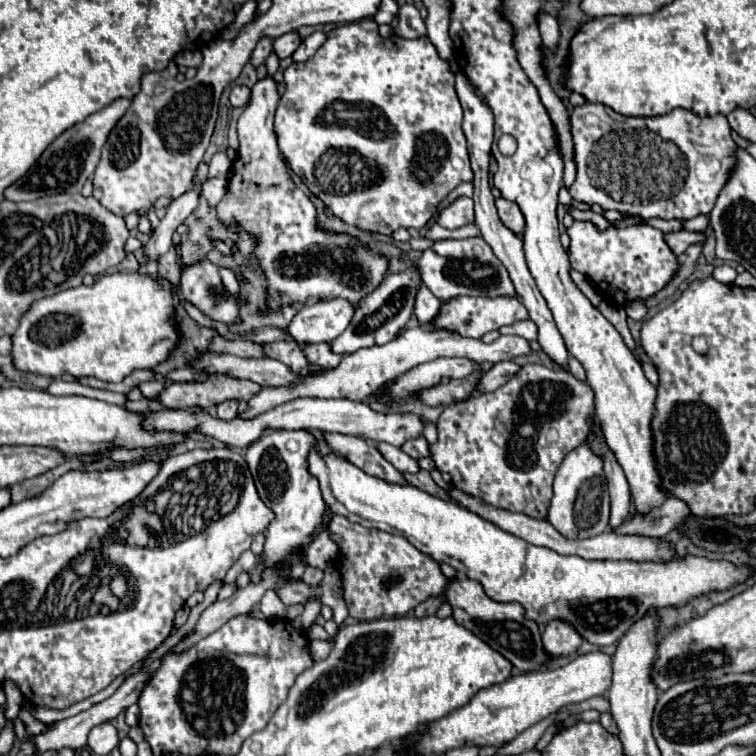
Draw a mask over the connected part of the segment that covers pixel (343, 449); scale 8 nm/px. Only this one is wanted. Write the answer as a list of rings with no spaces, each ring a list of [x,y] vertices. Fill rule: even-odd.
[[[327,434],[325,440],[337,454],[343,454],[357,468],[365,470],[365,474],[375,478],[385,478],[385,482],[401,482],[401,486],[409,484],[405,476],[377,452],[373,442],[345,434]]]

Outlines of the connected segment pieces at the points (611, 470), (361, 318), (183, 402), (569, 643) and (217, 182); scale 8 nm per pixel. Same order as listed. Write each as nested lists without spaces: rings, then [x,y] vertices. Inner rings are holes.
[[[595,440],[591,446],[605,460],[605,474],[607,474],[609,496],[611,496],[609,526],[617,528],[629,516],[629,510],[631,510],[631,490],[629,490],[629,484],[627,484],[627,478],[625,478],[621,466],[617,464],[615,456],[611,454],[611,450],[607,448],[605,440]]]
[[[409,268],[405,272],[399,272],[399,274],[391,274],[385,278],[385,282],[381,282],[381,286],[377,290],[373,290],[373,294],[367,294],[349,328],[337,336],[333,342],[331,342],[331,348],[333,352],[337,354],[349,354],[349,352],[355,352],[359,348],[367,348],[367,346],[375,346],[375,344],[387,344],[391,342],[399,332],[401,328],[407,324],[409,316],[413,314],[413,302],[415,302],[415,292],[417,288],[421,286],[421,278],[419,278],[419,272],[415,268]]]
[[[207,376],[201,382],[173,382],[169,388],[161,390],[155,400],[167,408],[207,408],[211,404],[221,404],[225,400],[249,400],[259,392],[259,384],[249,380],[237,380],[231,376]]]
[[[553,620],[553,622],[549,622],[549,626],[545,626],[543,646],[551,660],[565,658],[565,656],[573,654],[581,642],[583,642],[583,638],[567,622]]]
[[[211,178],[201,186],[203,196],[209,200],[211,206],[217,206],[217,202],[227,194],[227,180],[225,178]]]

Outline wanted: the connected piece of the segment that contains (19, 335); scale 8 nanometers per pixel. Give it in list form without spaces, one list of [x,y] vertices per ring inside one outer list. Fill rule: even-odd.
[[[203,260],[199,264],[191,264],[181,272],[181,282],[177,286],[177,294],[171,294],[171,284],[169,282],[157,282],[151,280],[149,276],[143,274],[107,274],[95,280],[93,286],[77,286],[63,290],[55,296],[41,298],[29,306],[29,310],[21,316],[17,330],[13,332],[13,364],[17,370],[31,372],[37,376],[49,376],[49,378],[59,378],[63,374],[73,374],[77,378],[81,376],[95,376],[107,382],[121,382],[131,370],[135,368],[153,368],[159,362],[163,362],[169,352],[173,350],[177,342],[177,326],[171,320],[173,306],[181,300],[191,300],[199,310],[203,310],[209,318],[225,322],[225,324],[235,324],[239,316],[239,308],[229,298],[225,304],[215,302],[211,296],[211,286],[221,286],[221,276],[217,272],[217,266],[211,264],[209,260]]]

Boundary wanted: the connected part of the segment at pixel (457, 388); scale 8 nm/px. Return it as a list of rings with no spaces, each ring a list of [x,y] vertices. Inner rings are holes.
[[[484,362],[481,364],[481,368],[477,368],[473,374],[469,374],[469,378],[449,380],[447,384],[437,384],[429,390],[423,390],[421,400],[429,406],[437,406],[437,404],[445,406],[445,404],[451,404],[451,402],[457,402],[457,400],[465,400],[473,392],[479,376],[483,376],[487,370],[491,369],[491,366],[493,366],[491,362]]]

